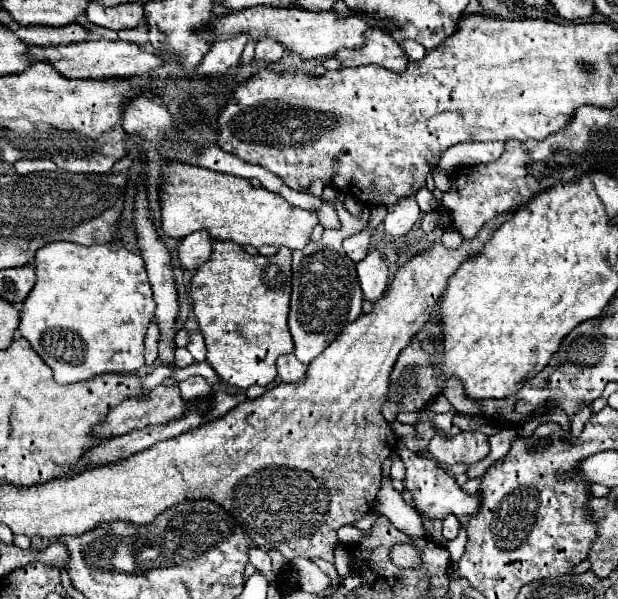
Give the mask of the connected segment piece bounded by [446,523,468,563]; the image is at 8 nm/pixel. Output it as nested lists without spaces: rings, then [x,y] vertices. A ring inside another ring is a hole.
[[[462,523],[458,537],[456,537],[454,541],[448,541],[448,543],[446,543],[446,549],[448,549],[448,553],[450,553],[452,563],[458,563],[458,561],[462,559],[462,555],[466,553],[466,543],[468,543],[468,535],[466,535],[466,525]]]

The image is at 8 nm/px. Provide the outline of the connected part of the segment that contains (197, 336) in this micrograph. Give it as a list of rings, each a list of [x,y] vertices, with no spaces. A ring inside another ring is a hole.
[[[187,325],[187,327],[189,327],[187,329],[189,331],[190,340],[186,348],[192,354],[196,362],[206,361],[206,347],[204,339],[200,333],[195,333],[199,332],[197,326]]]

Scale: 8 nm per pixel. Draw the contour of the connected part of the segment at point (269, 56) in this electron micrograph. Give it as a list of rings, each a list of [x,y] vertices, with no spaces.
[[[264,37],[262,41],[256,43],[256,59],[258,61],[268,61],[268,63],[274,63],[274,61],[280,61],[280,57],[284,55],[284,45],[274,41],[272,37]]]

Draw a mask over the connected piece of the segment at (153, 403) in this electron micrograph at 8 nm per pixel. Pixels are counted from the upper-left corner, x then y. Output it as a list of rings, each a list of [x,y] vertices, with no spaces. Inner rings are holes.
[[[158,385],[152,389],[152,393],[148,393],[148,401],[124,401],[112,409],[112,413],[108,413],[108,421],[100,425],[100,437],[110,439],[130,433],[132,429],[172,421],[182,417],[184,405],[188,403],[182,401],[178,387]]]

